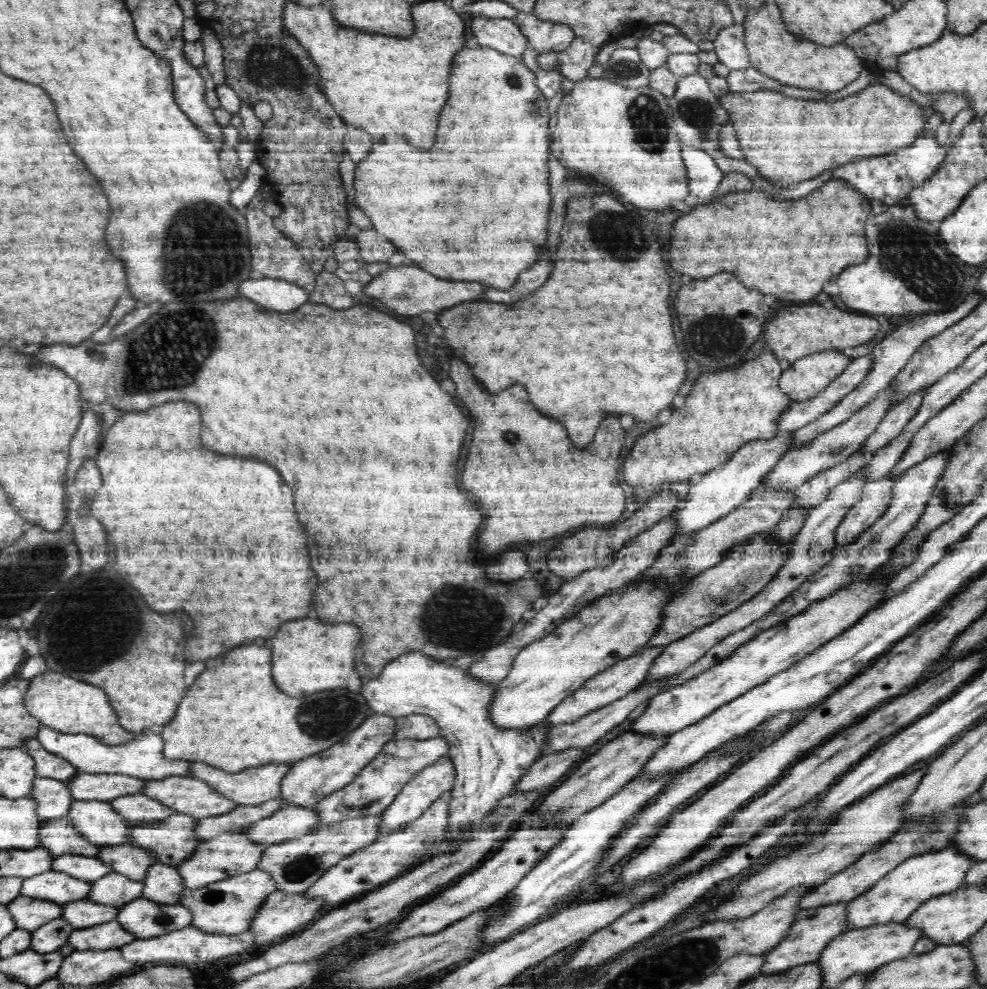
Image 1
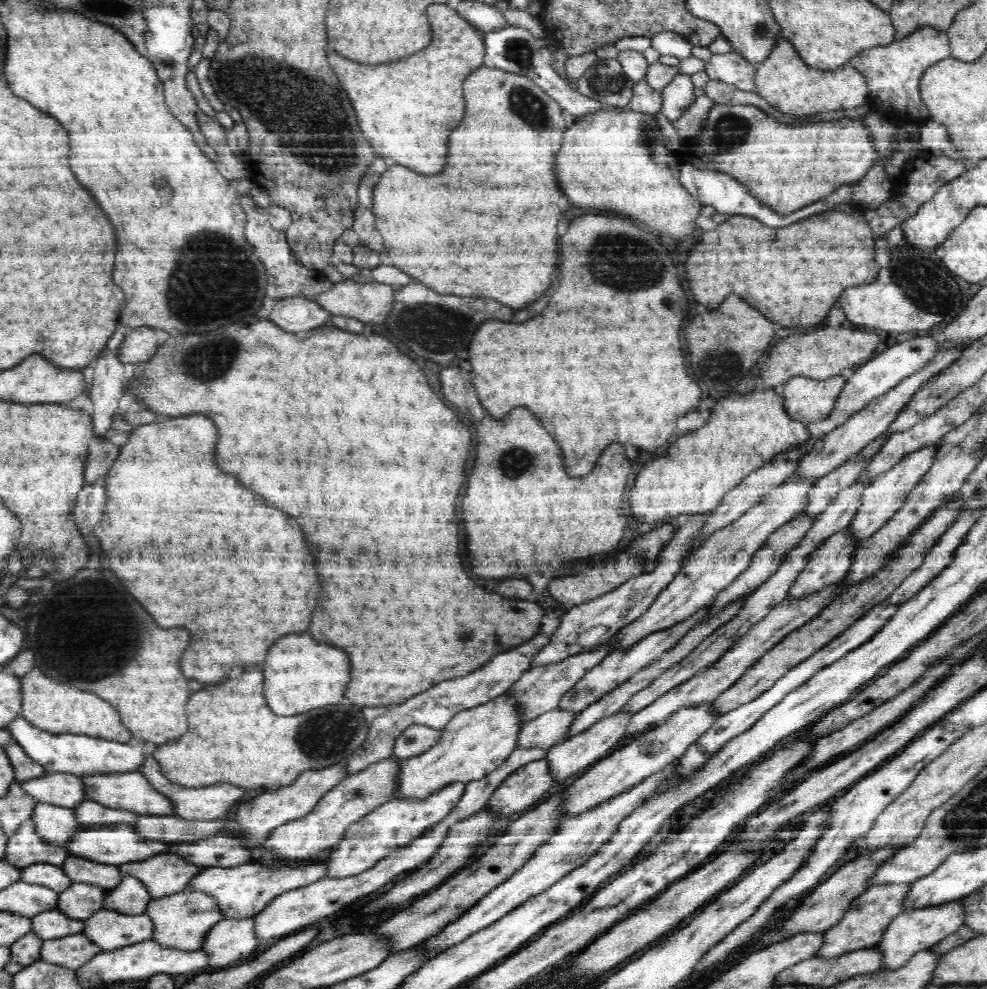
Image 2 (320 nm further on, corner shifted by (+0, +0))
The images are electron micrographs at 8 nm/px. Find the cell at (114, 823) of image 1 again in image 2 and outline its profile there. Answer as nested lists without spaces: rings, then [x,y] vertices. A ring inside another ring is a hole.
[[[44,802],[37,804],[31,820],[42,840],[58,845],[65,844],[84,828],[77,823],[74,810]]]

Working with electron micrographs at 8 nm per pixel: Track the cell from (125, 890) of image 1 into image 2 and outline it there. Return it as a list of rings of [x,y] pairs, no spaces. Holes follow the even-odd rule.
[[[72,883],[59,893],[56,908],[74,920],[85,920],[104,909],[106,895],[108,890],[96,885]]]

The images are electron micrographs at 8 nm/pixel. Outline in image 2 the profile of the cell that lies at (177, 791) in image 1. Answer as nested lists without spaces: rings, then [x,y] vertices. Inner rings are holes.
[[[137,771],[113,775],[81,776],[85,782],[86,800],[98,802],[107,808],[125,809],[142,815],[166,815],[174,814],[174,802],[165,793],[158,792],[150,782]]]

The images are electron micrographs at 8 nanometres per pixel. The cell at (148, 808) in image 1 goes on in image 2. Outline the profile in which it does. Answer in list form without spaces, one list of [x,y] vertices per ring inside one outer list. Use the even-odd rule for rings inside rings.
[[[85,800],[74,809],[77,814],[77,823],[84,828],[93,829],[98,826],[120,826],[134,824],[141,816],[125,809],[107,808],[98,802]]]

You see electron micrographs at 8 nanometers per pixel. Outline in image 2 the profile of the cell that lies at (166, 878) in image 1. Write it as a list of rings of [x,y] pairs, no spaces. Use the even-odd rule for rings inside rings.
[[[134,876],[124,877],[118,887],[108,890],[105,896],[104,908],[120,913],[139,915],[148,907],[149,890],[146,885]]]

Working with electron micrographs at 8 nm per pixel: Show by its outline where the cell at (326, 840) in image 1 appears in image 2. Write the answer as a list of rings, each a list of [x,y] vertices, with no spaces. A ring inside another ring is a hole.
[[[260,862],[238,864],[238,866],[230,866],[230,868],[205,867],[201,873],[185,890],[208,892],[217,900],[221,912],[224,912],[224,918],[234,920],[255,917],[278,895],[306,887],[328,876],[326,864],[312,864],[312,866],[304,866],[304,868],[292,868],[292,866],[266,868],[266,866],[260,866]]]

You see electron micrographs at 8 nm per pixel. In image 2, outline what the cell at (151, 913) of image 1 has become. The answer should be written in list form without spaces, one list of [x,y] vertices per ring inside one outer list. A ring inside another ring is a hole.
[[[104,908],[85,919],[83,932],[102,951],[111,951],[152,938],[156,926],[145,912],[130,915]]]

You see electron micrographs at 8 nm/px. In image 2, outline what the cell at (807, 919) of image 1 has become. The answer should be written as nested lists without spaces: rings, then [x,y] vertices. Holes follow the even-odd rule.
[[[908,883],[871,886],[866,892],[855,897],[850,902],[850,908],[843,913],[842,920],[822,932],[822,948],[818,948],[815,956],[829,959],[860,949],[874,948],[882,940],[882,934],[886,932],[888,924],[903,912],[902,900],[909,888]]]

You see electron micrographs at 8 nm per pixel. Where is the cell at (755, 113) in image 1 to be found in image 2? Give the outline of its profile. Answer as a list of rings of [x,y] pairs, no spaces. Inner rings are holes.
[[[750,104],[716,105],[707,111],[703,129],[694,138],[692,154],[680,159],[700,170],[717,170],[738,179],[758,202],[786,216],[816,202],[843,184],[860,181],[880,156],[860,120],[817,122],[806,126],[780,124]]]

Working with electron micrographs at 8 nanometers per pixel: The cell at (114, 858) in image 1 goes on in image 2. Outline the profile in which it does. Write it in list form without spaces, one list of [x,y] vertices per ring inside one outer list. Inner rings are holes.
[[[68,856],[61,869],[72,883],[86,883],[110,890],[118,887],[123,878],[120,866],[98,864],[82,856]]]

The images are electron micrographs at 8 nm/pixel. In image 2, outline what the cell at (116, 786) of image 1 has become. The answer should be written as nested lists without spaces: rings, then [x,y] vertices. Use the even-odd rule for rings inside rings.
[[[48,773],[42,778],[19,782],[20,786],[38,803],[61,805],[74,809],[86,800],[85,782],[82,777],[69,773]]]

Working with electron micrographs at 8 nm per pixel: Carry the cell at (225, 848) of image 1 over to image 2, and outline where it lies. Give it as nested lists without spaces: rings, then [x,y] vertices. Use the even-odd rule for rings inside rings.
[[[164,852],[143,861],[120,865],[122,877],[134,876],[146,885],[152,899],[184,891],[204,871],[200,864],[190,864],[177,852]]]

